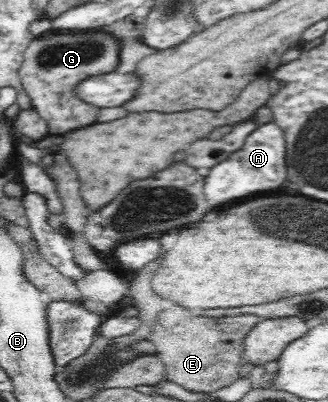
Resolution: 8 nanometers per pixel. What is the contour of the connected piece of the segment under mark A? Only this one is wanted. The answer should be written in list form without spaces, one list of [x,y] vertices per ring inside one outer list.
[[[275,123],[260,125],[243,138],[243,144],[231,152],[227,158],[217,162],[215,166],[204,172],[202,193],[211,204],[225,204],[223,200],[235,200],[243,196],[251,196],[255,192],[275,190],[281,186],[286,170],[283,168],[285,154],[283,131]]]

